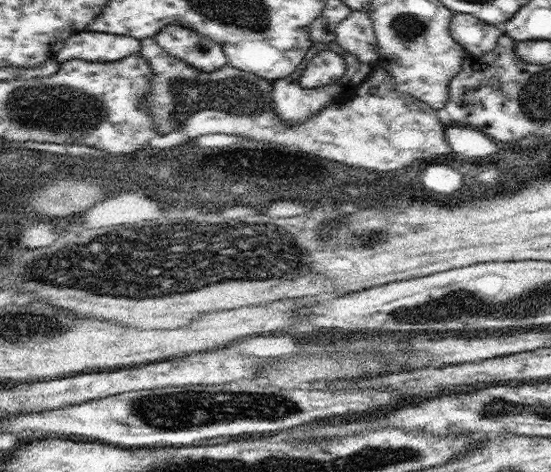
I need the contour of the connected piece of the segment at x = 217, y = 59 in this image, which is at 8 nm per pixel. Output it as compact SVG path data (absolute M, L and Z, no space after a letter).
M176 22L164 26L153 37L160 47L175 58L210 73L227 65L228 58L219 43L195 33L188 26Z

